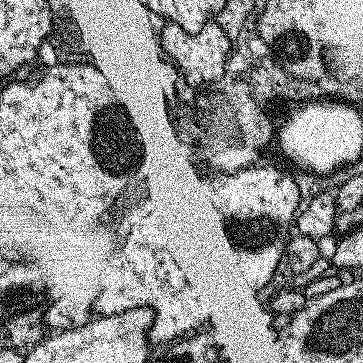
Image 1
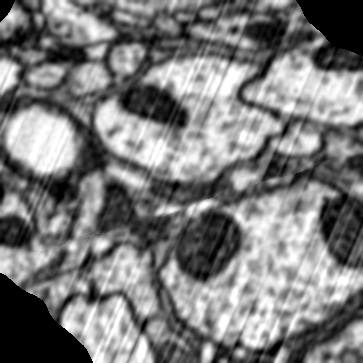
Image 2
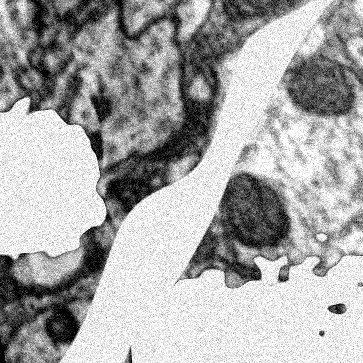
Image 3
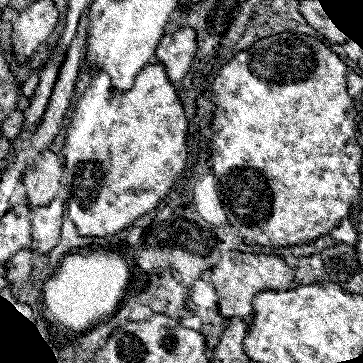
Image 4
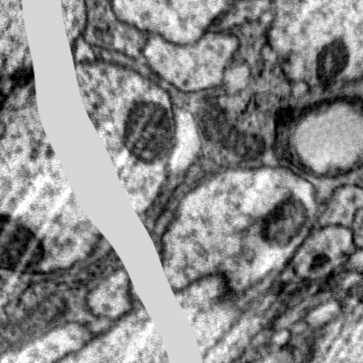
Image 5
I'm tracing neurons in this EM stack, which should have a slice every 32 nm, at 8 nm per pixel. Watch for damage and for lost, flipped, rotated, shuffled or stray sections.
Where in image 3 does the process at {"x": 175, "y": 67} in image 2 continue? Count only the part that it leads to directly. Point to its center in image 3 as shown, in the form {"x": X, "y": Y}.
{"x": 118, "y": 101}

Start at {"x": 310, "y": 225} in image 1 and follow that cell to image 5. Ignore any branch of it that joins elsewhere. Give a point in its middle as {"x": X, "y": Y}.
{"x": 347, "y": 200}

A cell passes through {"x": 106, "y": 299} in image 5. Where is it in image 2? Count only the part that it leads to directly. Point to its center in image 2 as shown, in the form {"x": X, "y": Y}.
{"x": 299, "y": 138}

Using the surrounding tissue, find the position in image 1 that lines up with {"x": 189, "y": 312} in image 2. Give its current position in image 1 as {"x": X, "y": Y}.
{"x": 85, "y": 78}

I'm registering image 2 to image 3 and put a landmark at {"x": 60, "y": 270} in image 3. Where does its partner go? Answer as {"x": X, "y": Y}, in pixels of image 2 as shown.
{"x": 30, "y": 156}

